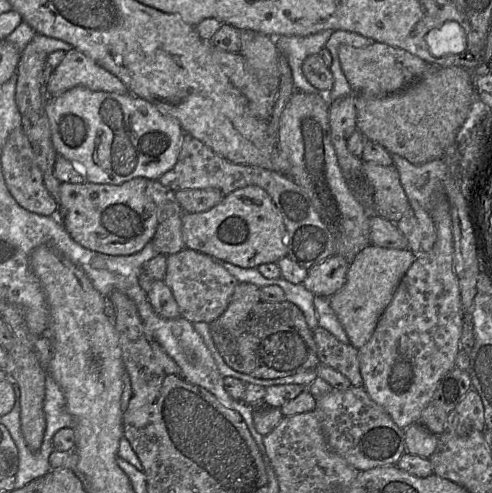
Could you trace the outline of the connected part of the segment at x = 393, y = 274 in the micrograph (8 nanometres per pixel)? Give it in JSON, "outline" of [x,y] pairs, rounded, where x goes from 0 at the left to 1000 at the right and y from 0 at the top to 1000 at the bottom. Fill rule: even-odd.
{"outline":[[[750,497],[715,525],[699,580],[669,609],[717,704],[732,708],[752,690],[807,580],[843,525],[846,517],[831,505],[809,507],[762,497]]]}

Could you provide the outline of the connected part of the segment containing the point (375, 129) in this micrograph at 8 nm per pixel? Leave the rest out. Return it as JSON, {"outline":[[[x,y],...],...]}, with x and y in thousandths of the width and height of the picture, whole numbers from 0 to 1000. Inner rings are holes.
{"outline":[[[878,136],[858,158],[819,183],[774,197],[722,191],[726,262],[748,282],[770,290],[793,312],[807,312],[837,333],[858,335],[896,320],[925,286],[963,203],[959,154],[941,136]]]}

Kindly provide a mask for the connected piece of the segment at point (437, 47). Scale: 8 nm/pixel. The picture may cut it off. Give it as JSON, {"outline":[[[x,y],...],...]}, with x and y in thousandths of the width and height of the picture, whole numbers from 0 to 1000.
{"outline":[[[915,49],[880,57],[864,73],[870,101],[884,116],[931,110],[943,101],[943,63],[937,51]]]}

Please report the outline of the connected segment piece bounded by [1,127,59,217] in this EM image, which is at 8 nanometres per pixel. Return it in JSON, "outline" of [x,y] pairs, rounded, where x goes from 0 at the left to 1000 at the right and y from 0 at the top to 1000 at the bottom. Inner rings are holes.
{"outline":[[[33,258],[18,272],[4,304],[2,337],[12,379],[41,420],[65,432],[108,440],[106,434],[120,426],[118,410],[89,375],[65,296],[43,258]]]}

